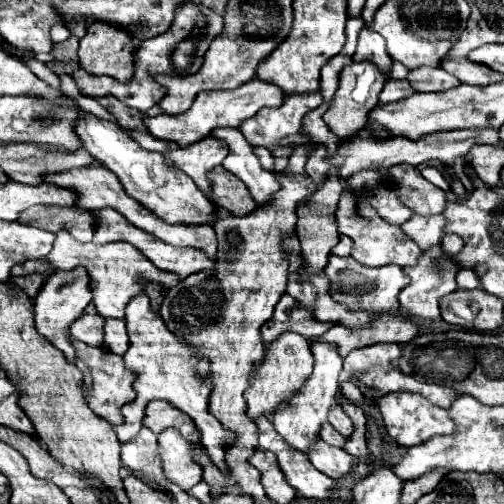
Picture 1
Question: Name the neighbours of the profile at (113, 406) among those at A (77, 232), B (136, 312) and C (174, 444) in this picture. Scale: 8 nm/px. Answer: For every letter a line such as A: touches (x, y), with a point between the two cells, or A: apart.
A: apart
B: touches (133, 388)
C: apart

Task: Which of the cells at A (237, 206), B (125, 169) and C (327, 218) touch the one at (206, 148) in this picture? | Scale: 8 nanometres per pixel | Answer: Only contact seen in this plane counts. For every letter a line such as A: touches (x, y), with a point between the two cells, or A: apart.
A: touches (209, 179)
B: touches (172, 163)
C: apart

